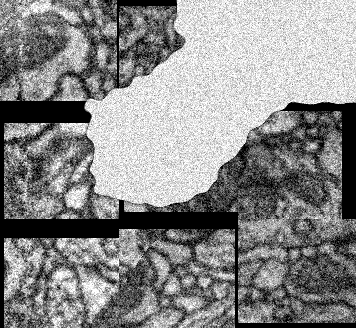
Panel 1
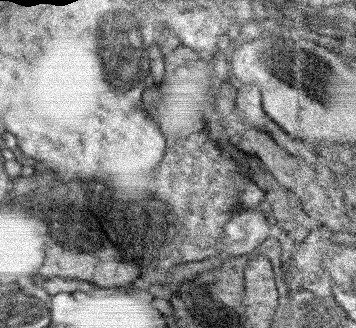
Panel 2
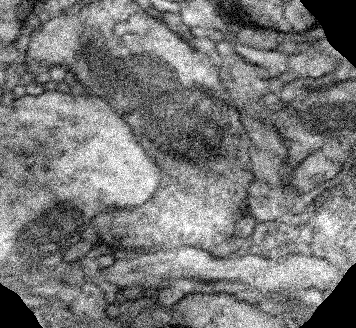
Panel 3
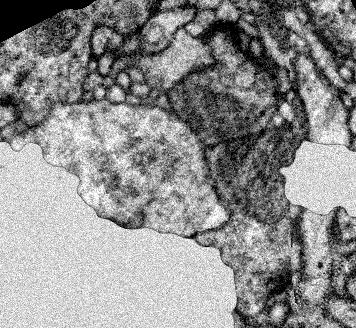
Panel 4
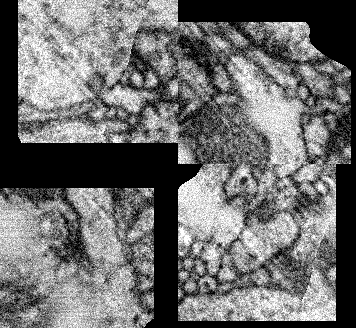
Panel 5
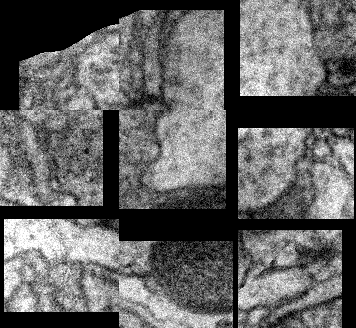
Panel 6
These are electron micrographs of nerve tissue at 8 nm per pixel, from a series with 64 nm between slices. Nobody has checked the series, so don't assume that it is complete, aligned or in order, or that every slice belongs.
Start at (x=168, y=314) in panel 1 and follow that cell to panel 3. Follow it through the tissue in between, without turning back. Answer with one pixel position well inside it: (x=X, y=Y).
(x=313, y=62)

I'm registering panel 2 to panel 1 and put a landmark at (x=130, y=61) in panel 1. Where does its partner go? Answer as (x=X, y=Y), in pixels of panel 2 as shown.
(x=190, y=63)

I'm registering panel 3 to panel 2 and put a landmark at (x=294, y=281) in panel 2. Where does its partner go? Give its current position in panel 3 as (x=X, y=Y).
(x=334, y=197)

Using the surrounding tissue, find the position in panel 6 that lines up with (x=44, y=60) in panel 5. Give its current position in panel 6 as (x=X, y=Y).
(x=218, y=45)

